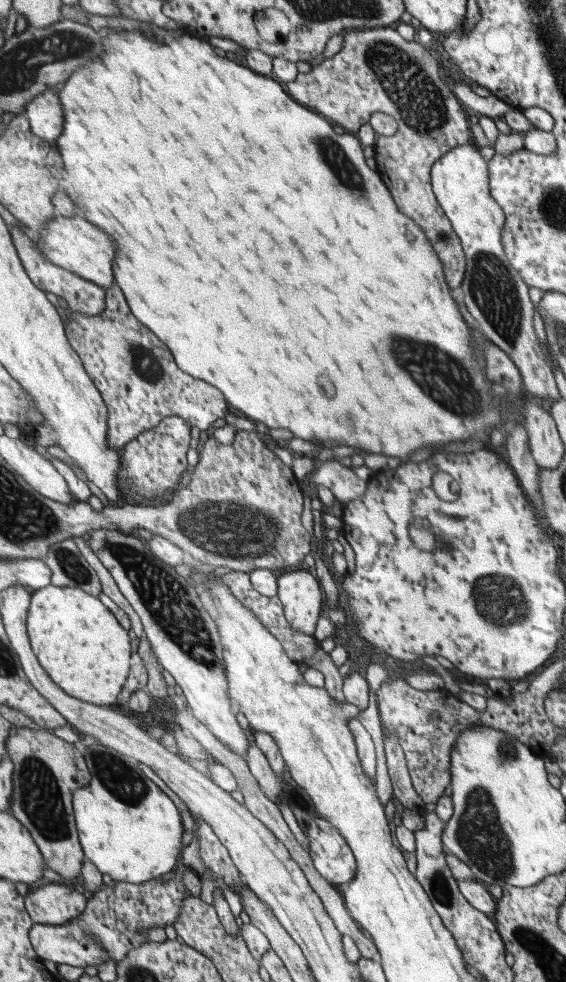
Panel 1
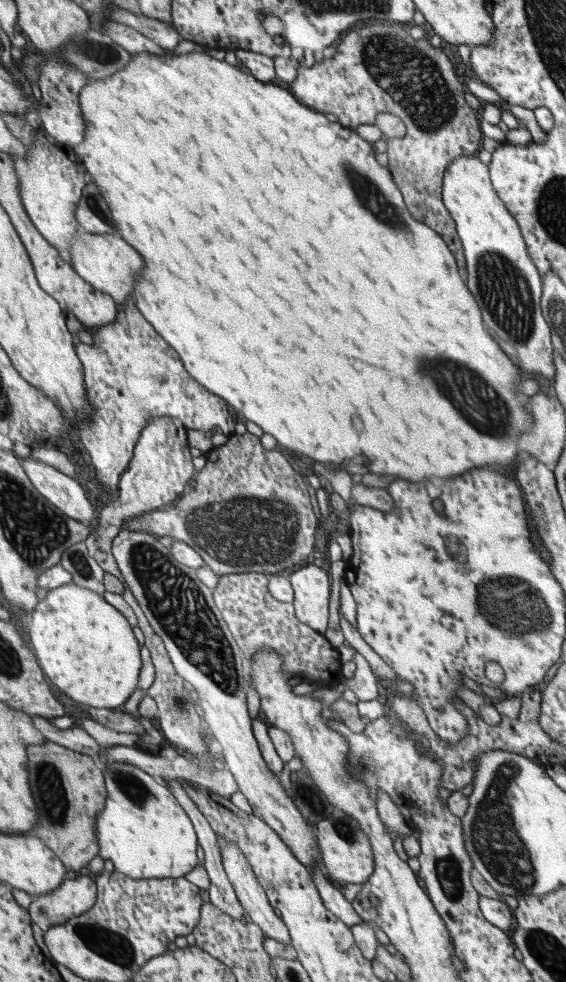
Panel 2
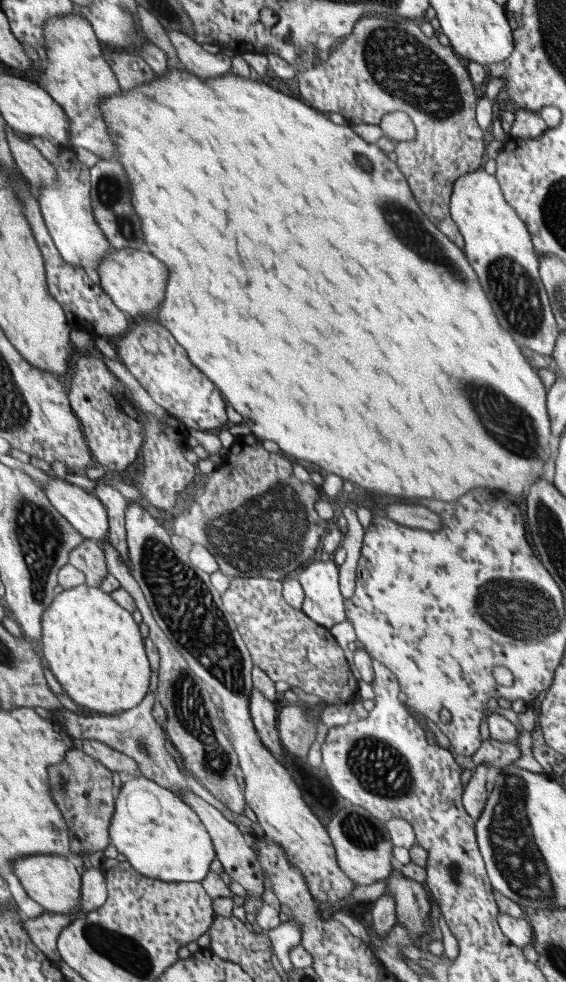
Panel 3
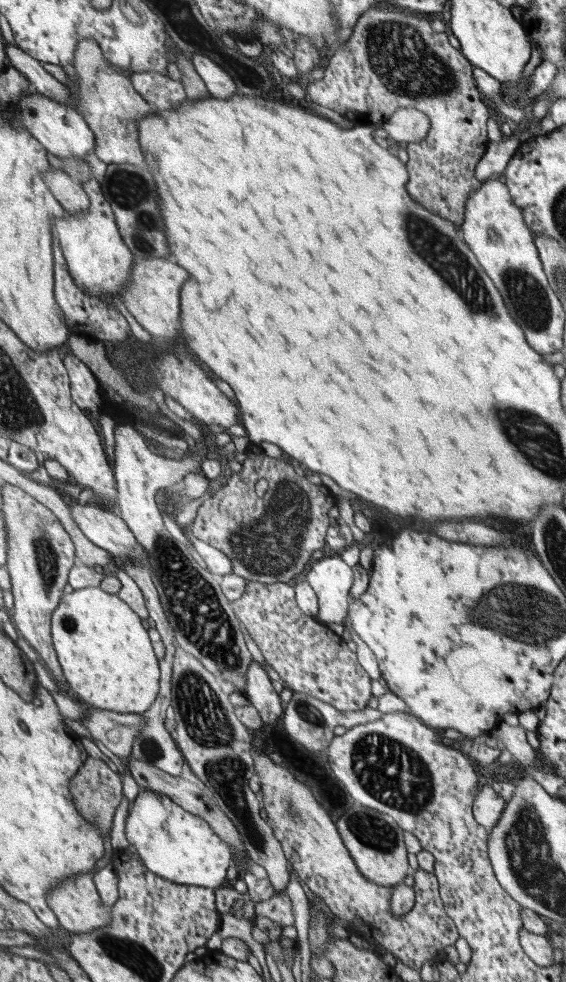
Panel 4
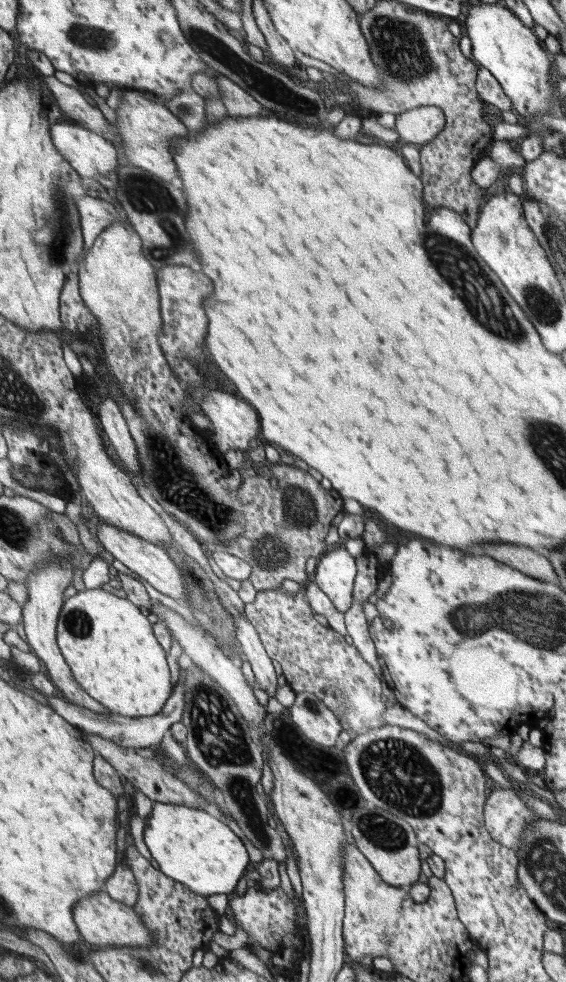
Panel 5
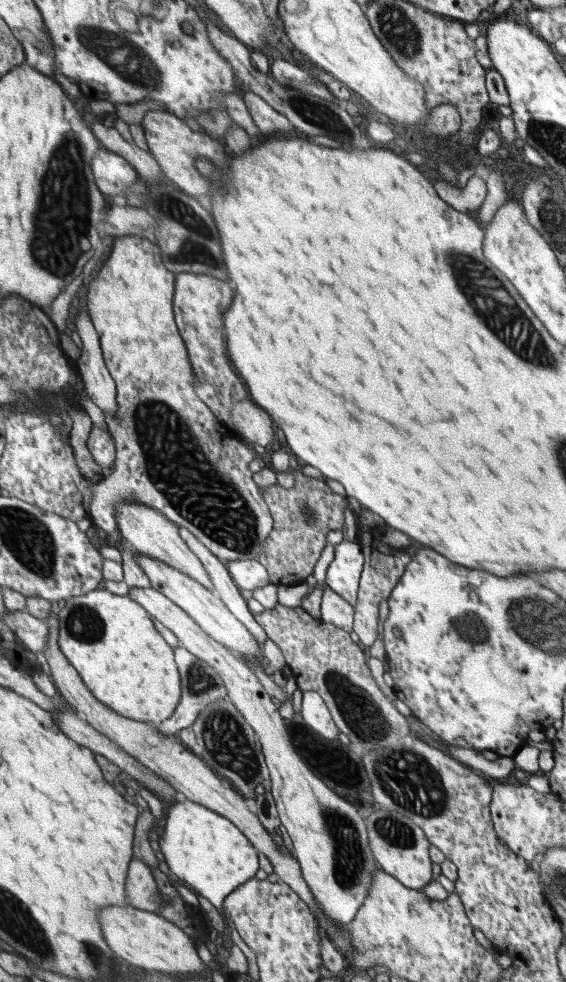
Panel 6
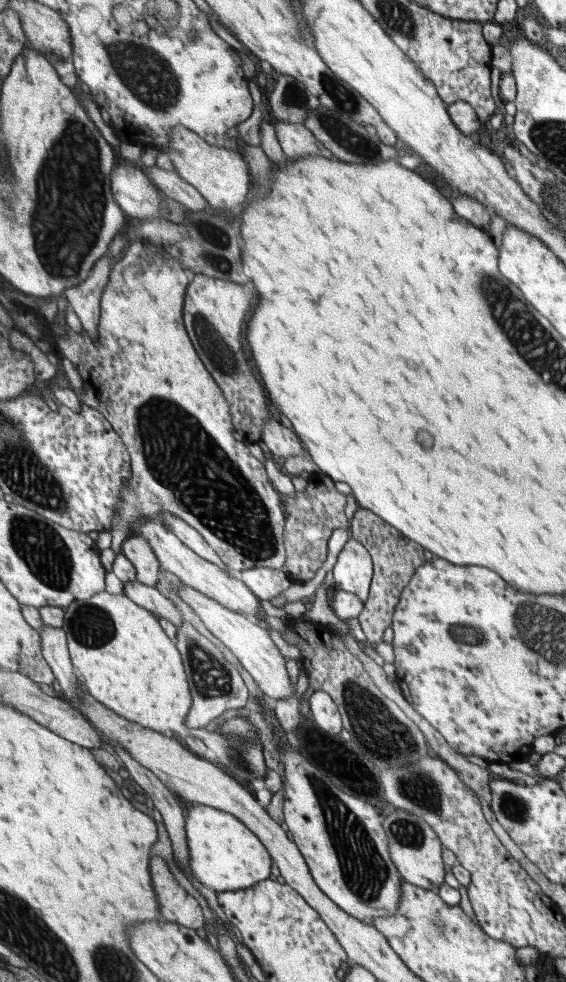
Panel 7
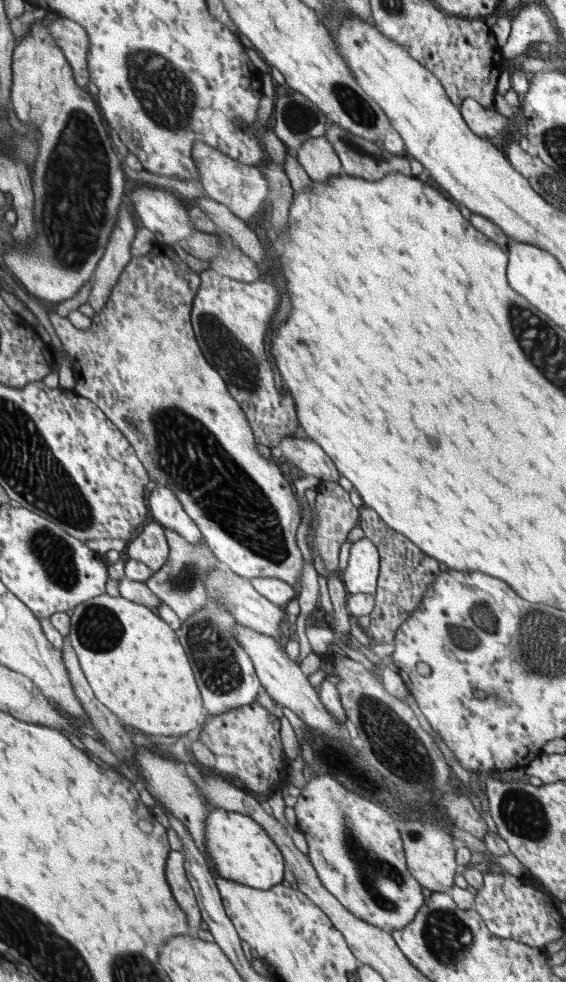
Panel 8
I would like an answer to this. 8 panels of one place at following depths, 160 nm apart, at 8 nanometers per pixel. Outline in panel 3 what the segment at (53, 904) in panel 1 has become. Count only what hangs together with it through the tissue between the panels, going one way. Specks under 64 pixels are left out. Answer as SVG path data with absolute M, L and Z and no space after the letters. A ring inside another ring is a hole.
M88 867L83 877L83 898L81 899L81 908L79 915L86 915L96 911L107 902L108 892L106 877L101 868ZM46 910L43 916L36 919L29 919L24 929L31 940L42 949L45 954L54 960L60 961L58 940L59 934L64 927L68 927L76 917L74 915L62 915L59 913L50 913Z

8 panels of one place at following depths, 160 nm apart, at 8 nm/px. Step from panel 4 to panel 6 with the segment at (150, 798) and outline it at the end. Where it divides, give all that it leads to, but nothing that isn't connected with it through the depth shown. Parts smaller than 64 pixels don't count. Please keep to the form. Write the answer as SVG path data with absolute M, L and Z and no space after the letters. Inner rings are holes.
M178 799L166 814L163 837L154 838L154 846L164 856L178 878L191 884L224 915L224 899L258 872L258 852L247 835L236 825L212 809L190 800Z

